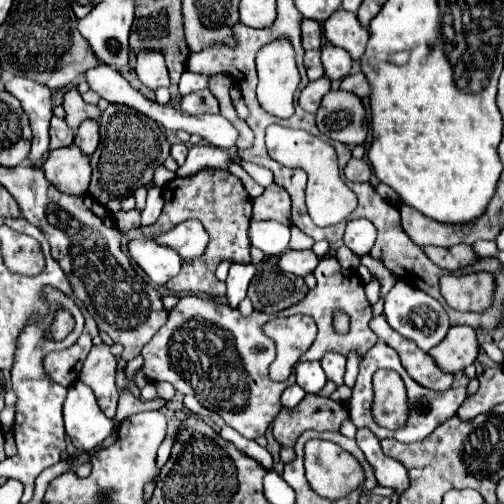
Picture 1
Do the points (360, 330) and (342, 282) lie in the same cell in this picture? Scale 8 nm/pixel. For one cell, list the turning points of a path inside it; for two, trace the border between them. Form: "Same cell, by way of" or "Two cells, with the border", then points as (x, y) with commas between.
Same cell, by way of (351, 305)

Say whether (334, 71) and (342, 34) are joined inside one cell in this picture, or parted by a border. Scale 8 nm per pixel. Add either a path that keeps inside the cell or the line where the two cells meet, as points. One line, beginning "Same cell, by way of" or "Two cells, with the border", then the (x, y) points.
Two cells, with the border (329, 43), (347, 50), (356, 65)

